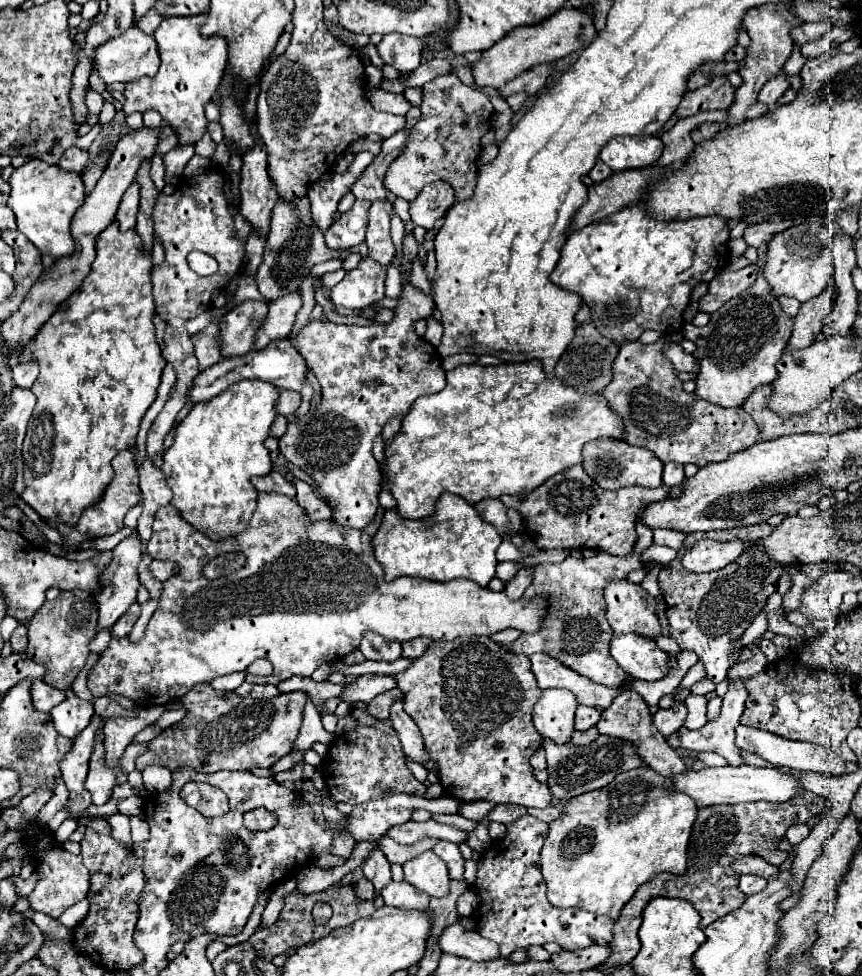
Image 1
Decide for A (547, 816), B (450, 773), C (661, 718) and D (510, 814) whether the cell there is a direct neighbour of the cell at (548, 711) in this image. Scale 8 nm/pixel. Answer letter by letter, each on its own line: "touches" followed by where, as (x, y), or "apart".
A: apart
B: touches (531, 716)
C: apart
D: apart

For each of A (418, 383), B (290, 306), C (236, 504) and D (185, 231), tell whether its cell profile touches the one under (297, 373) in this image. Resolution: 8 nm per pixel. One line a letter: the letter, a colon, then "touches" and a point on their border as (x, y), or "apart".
A: touches (299, 353)
B: touches (270, 343)
C: touches (237, 382)
D: touches (190, 387)

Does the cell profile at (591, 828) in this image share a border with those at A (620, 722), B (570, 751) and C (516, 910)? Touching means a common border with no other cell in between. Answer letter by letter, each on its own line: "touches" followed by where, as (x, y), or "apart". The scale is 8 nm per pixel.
A: touches (656, 771)
B: touches (607, 784)
C: touches (546, 887)

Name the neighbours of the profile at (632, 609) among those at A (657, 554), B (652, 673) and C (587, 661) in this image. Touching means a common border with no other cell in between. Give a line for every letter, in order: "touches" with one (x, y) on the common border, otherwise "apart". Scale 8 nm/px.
A: apart
B: touches (634, 634)
C: touches (605, 602)

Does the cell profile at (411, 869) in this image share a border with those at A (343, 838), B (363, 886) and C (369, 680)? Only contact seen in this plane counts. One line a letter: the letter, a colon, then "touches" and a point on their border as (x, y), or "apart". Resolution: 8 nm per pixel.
A: apart
B: apart
C: apart

